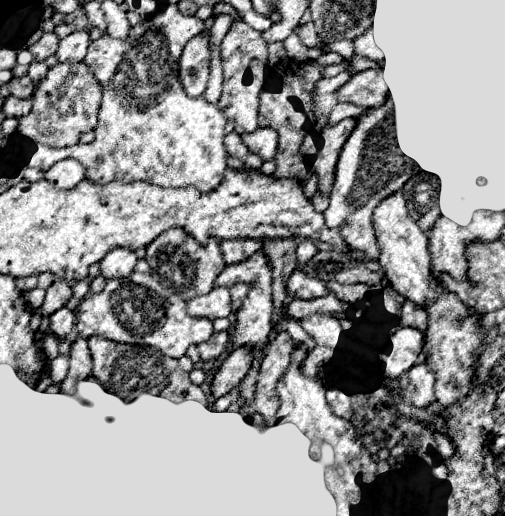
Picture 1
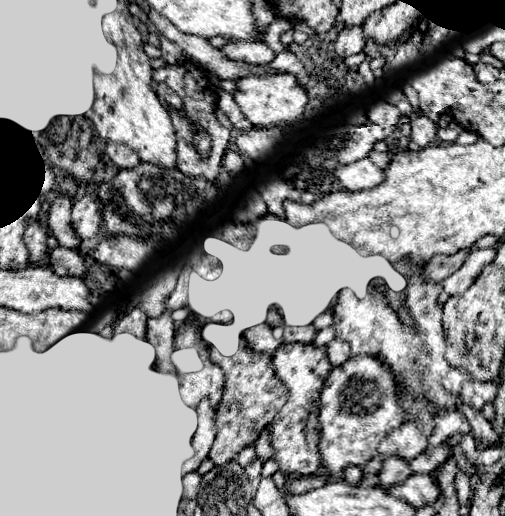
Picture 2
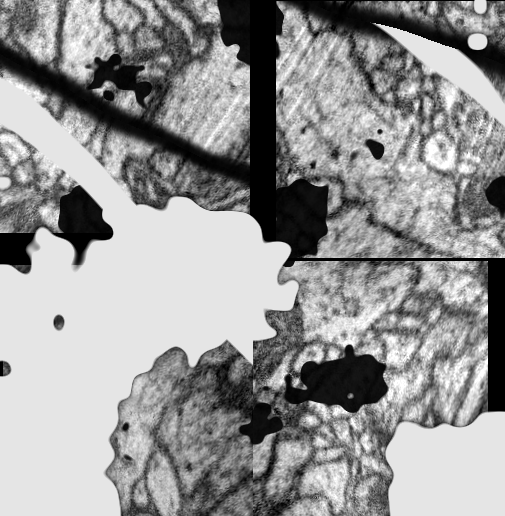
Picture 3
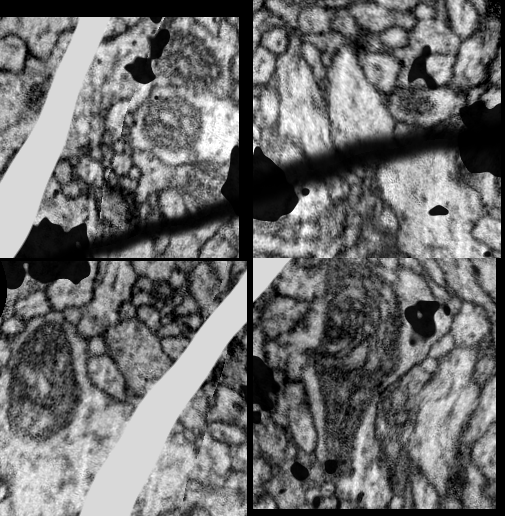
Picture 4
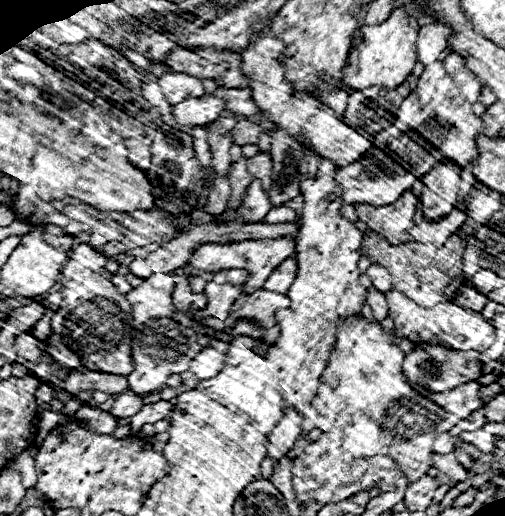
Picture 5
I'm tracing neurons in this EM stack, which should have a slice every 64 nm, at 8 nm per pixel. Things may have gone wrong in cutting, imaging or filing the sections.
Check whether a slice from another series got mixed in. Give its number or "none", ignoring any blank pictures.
none

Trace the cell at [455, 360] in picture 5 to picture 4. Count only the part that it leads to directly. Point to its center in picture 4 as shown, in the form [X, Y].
[102, 371]

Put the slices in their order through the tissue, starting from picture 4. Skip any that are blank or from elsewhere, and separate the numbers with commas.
4, 3, 1, 5, 2

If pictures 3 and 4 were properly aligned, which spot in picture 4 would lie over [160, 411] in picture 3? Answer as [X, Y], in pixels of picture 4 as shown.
[463, 447]

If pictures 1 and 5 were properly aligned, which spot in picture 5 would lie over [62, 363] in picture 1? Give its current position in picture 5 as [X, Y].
[93, 396]

